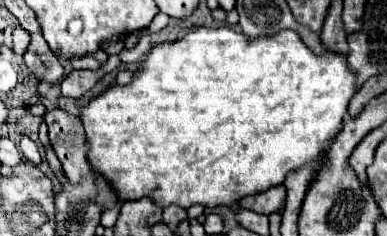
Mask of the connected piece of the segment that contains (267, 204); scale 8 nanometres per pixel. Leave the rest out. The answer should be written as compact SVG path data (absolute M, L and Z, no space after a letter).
M273 186L273 188L265 190L265 192L261 192L261 194L253 194L253 196L241 198L239 206L269 216L269 214L279 212L283 208L285 196L287 196L287 190L283 186Z

